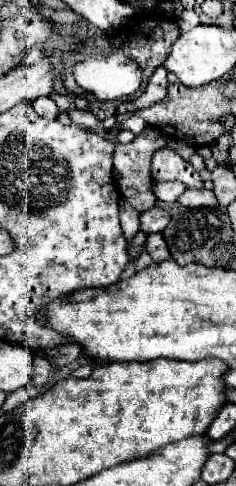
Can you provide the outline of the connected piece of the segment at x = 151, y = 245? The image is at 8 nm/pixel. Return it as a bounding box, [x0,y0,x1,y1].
[146,232,170,262]

